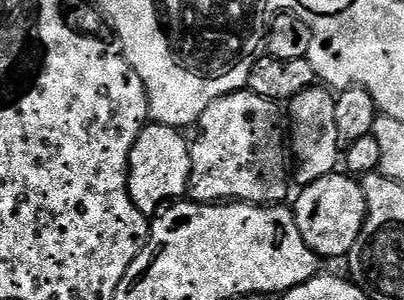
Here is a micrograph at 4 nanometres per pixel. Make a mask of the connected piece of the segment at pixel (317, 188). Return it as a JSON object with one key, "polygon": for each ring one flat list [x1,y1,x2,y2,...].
{"polygon":[[337,171,303,186,299,192,294,212,298,229,302,231,308,246,322,259,347,258,369,215,363,184,355,176]]}

